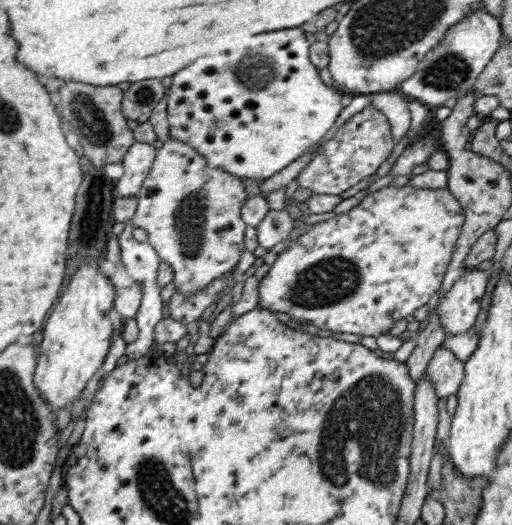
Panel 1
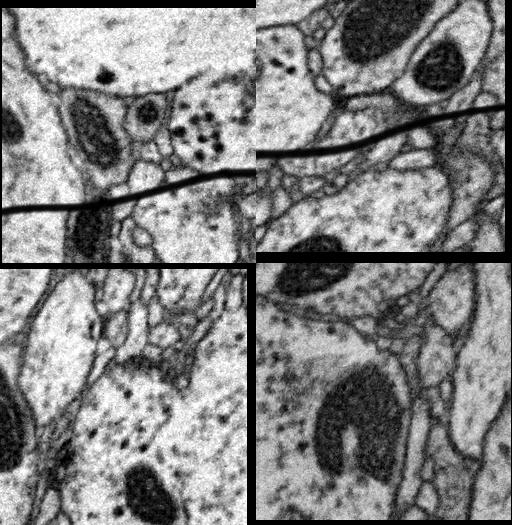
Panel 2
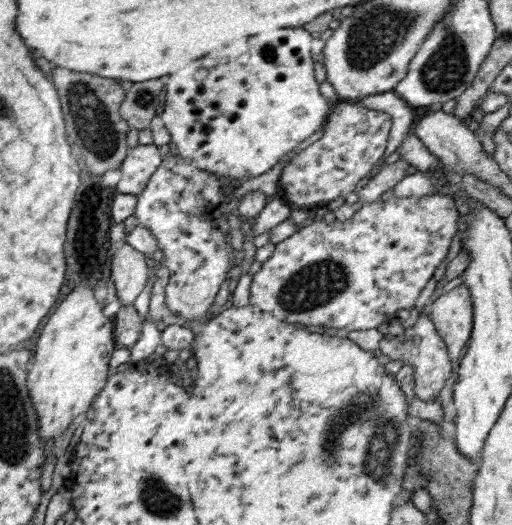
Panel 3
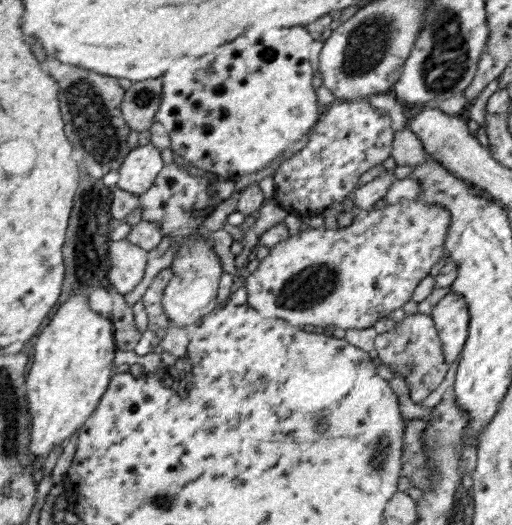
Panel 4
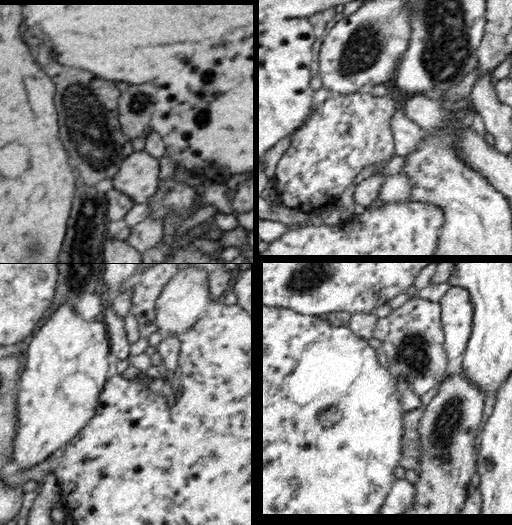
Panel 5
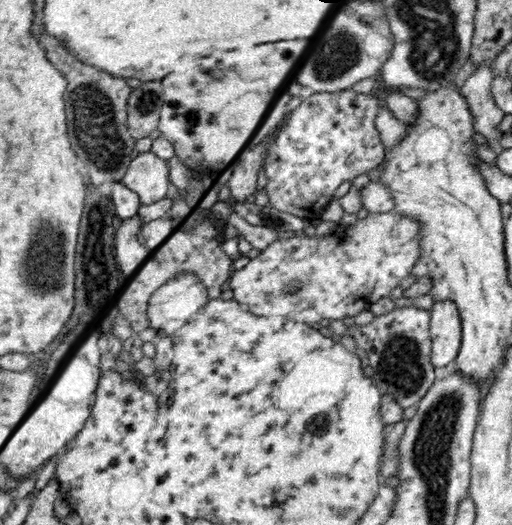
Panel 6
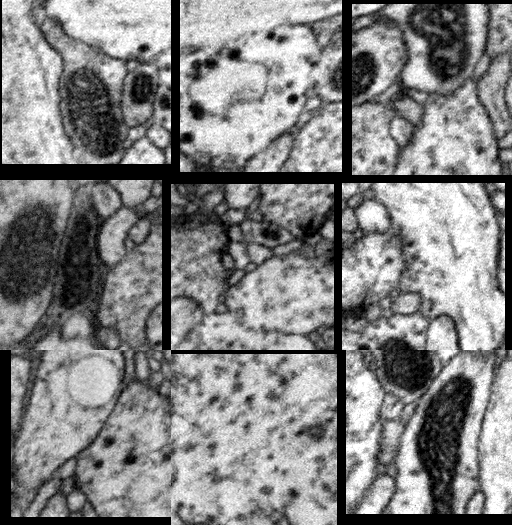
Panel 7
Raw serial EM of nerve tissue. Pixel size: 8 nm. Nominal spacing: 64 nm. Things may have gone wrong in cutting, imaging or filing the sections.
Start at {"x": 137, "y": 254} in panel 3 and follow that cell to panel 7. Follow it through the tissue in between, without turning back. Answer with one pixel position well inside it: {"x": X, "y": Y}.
{"x": 113, "y": 232}

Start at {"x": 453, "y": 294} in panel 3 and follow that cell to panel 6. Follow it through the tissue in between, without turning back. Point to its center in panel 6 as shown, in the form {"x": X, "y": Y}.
{"x": 445, "y": 321}

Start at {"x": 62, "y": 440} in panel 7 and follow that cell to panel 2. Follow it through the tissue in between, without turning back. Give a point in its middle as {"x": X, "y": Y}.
{"x": 62, "y": 344}

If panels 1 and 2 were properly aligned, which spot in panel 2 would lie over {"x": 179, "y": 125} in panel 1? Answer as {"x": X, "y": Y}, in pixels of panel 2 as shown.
{"x": 183, "y": 142}

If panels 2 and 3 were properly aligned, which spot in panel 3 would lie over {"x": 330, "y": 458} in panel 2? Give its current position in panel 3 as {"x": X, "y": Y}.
{"x": 332, "y": 467}

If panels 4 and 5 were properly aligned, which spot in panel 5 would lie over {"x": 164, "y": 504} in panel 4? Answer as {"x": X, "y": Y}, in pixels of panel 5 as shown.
{"x": 158, "y": 505}

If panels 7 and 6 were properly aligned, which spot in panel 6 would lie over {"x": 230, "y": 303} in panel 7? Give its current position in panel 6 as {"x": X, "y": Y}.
{"x": 233, "y": 290}

